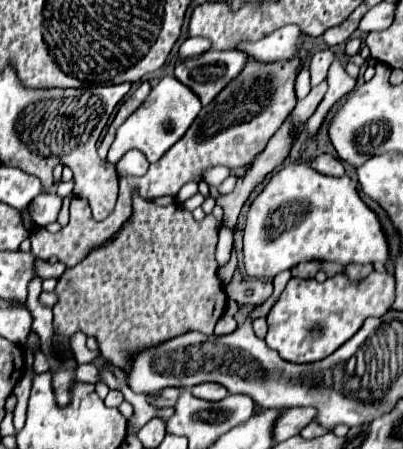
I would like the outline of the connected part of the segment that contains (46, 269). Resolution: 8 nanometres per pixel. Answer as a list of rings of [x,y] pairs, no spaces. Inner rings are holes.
[[[37,259],[34,265],[39,265],[39,272],[41,273],[37,274],[42,279],[57,278],[57,276],[65,270],[65,264],[63,264],[63,262],[55,262],[55,264],[50,264],[49,262],[45,262],[45,260]]]

